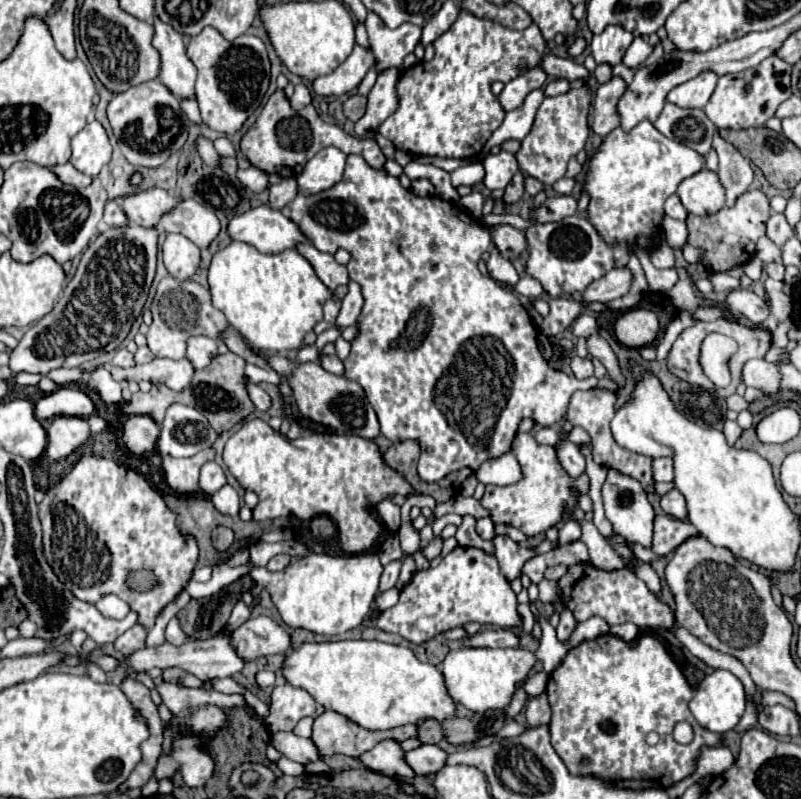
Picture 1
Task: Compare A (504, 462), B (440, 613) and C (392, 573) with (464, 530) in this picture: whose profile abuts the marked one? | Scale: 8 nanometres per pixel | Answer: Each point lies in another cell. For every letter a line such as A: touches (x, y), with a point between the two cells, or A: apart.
A: apart
B: touches (478, 548)
C: apart

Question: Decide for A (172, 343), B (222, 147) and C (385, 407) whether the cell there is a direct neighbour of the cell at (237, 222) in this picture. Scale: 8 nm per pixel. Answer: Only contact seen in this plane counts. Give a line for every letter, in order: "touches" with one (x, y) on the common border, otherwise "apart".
A: apart
B: apart
C: touches (294, 223)

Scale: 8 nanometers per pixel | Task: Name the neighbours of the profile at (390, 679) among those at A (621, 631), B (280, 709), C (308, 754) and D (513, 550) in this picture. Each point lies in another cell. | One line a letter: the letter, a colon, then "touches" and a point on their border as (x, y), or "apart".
A: apart
B: touches (301, 689)
C: apart
D: apart

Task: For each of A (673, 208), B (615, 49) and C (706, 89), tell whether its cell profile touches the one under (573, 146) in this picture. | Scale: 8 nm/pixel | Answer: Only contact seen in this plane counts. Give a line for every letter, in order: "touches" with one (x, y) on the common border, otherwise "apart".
A: apart
B: apart
C: apart

